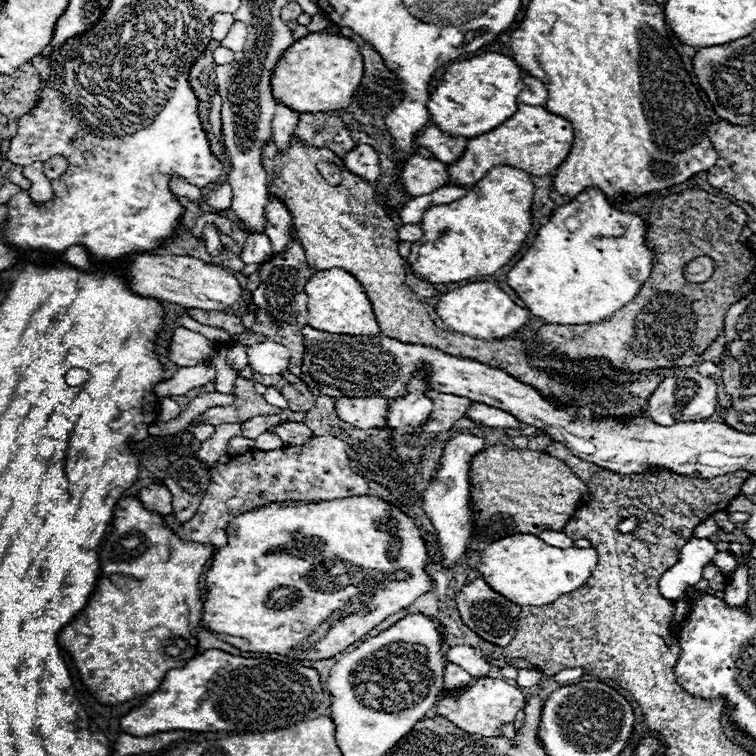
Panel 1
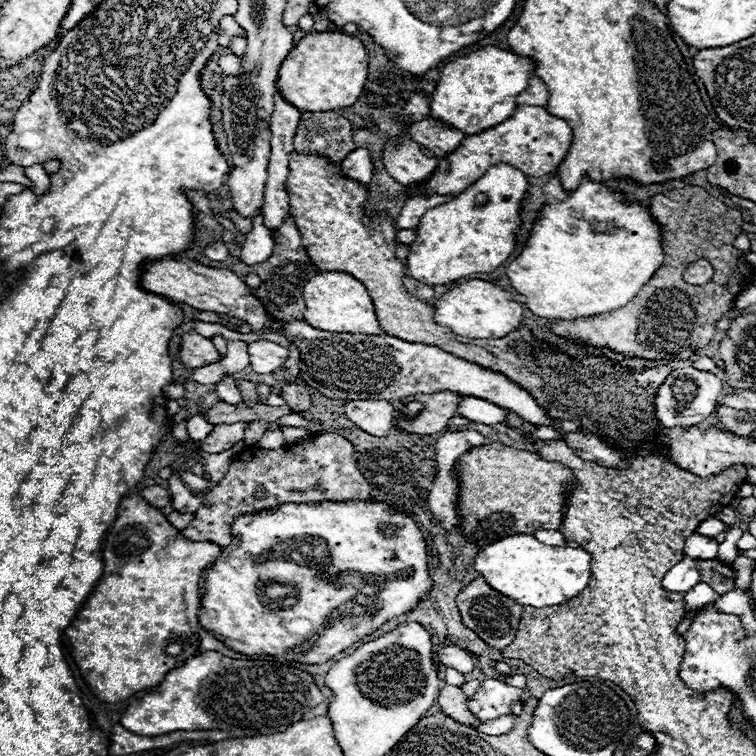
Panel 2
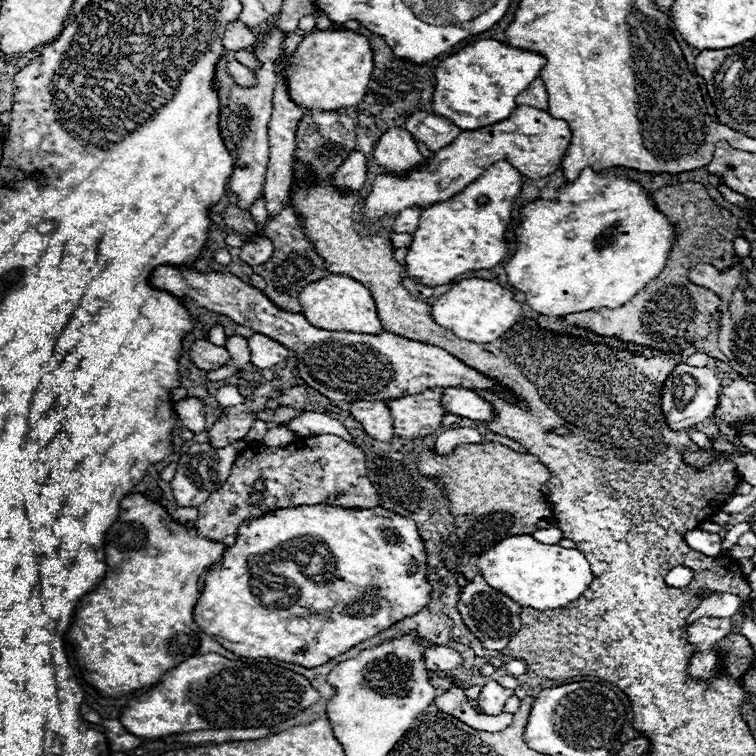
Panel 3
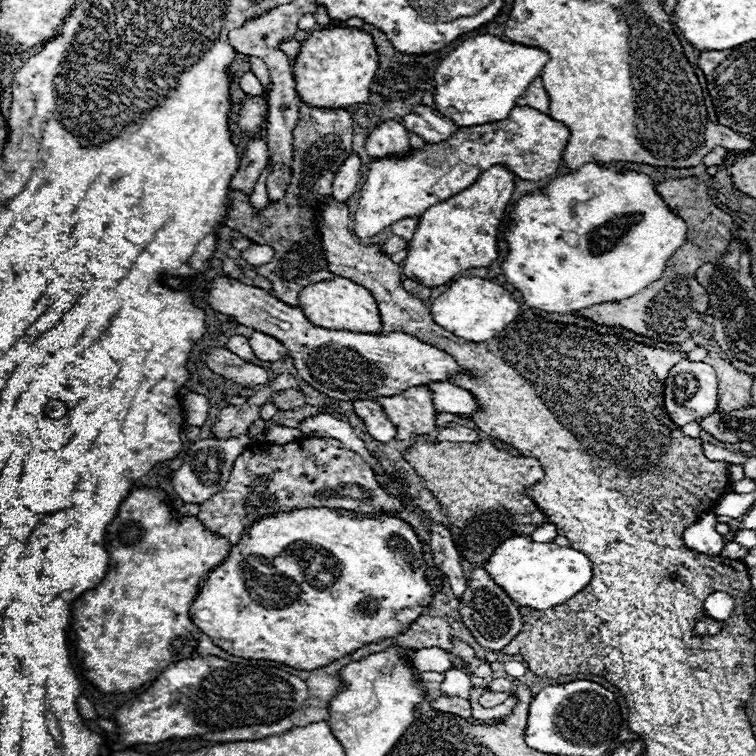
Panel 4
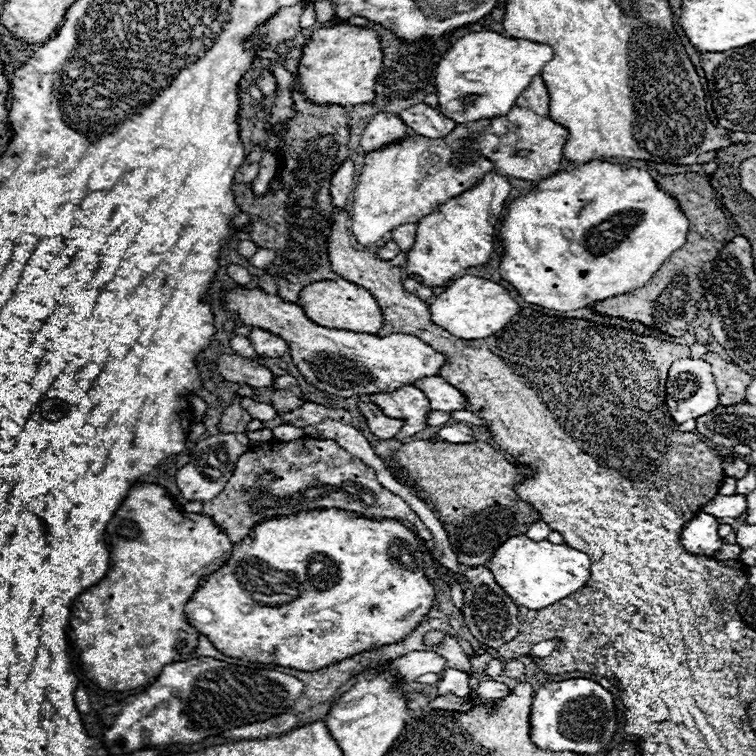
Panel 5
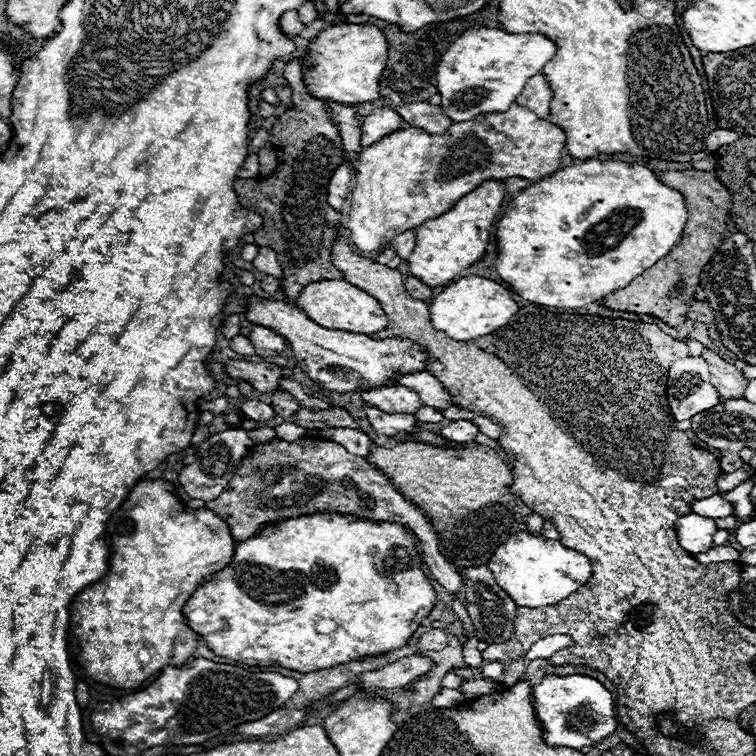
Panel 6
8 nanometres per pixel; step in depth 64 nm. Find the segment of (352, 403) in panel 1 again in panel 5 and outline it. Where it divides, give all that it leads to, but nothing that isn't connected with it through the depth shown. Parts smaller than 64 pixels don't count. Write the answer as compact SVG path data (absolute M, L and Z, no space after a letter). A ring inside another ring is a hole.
M358 402L358 410L368 422L368 430L380 440L392 440L402 428L402 420L394 420L382 414L382 410L372 402Z

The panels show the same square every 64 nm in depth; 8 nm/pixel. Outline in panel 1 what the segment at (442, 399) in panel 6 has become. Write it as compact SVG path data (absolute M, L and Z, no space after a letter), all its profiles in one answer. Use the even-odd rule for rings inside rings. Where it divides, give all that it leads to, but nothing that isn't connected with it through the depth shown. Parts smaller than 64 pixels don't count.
M474 402L472 408L468 408L468 418L474 420L476 424L482 426L490 426L490 428L506 428L506 430L520 430L522 422L516 420L512 414L494 408L494 406L486 406L480 402Z

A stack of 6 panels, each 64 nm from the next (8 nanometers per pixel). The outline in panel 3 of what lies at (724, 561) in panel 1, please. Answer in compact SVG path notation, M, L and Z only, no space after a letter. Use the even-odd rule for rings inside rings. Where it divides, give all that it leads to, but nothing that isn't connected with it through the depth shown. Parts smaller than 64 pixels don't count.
M742 522L742 524L736 524L734 528L730 528L730 530L726 532L724 542L722 542L722 554L728 554L728 550L730 550L732 546L736 546L738 538L740 538L744 532L748 532L748 530L752 530L752 524L748 524L748 522Z

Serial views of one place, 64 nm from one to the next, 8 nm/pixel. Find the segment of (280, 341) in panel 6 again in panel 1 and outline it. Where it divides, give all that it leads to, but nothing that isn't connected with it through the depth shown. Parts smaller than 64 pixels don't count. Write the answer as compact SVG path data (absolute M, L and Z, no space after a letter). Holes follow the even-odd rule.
M260 342L260 344L248 346L246 354L248 354L248 364L258 374L268 374L268 376L280 374L282 376L288 372L290 354L288 354L288 348L284 348L282 344Z

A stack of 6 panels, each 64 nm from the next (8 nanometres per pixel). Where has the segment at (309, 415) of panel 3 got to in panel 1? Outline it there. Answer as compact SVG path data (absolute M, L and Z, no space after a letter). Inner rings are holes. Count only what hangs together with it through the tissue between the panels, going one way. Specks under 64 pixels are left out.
M270 414L270 416L252 416L252 418L244 420L240 426L242 426L242 430L246 430L248 438L256 438L262 432L270 430L272 426L278 426L280 422L281 420L276 414Z

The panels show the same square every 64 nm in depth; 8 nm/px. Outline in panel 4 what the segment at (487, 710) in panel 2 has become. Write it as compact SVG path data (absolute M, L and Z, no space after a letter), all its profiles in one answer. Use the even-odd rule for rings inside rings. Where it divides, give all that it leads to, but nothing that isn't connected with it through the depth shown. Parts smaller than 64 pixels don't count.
M484 688L484 692L480 694L480 704L484 708L494 708L498 704L502 704L506 698L510 698L510 692L490 692L488 688Z

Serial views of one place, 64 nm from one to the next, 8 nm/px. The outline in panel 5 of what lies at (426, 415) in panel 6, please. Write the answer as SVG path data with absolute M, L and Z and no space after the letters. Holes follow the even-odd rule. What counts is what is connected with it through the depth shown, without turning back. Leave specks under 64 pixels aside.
M430 410L427 422L430 426L443 426L451 418L450 413L437 410Z

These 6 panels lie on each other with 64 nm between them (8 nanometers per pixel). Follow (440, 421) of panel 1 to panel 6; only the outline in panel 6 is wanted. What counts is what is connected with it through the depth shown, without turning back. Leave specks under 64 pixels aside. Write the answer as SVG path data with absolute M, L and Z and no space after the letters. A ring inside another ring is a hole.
M404 386L376 388L370 392L360 392L360 396L366 404L376 406L378 410L384 410L388 414L416 414L418 408L424 406L420 396Z

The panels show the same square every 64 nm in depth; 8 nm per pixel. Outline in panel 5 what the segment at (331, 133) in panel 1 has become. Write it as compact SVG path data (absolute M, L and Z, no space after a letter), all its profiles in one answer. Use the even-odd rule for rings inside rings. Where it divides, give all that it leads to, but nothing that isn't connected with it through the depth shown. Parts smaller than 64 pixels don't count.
M300 88L294 90L294 110L302 114L302 126L288 126L284 138L284 188L278 194L266 192L264 198L254 198L250 184L234 184L236 206L248 214L250 224L240 230L250 234L256 246L276 252L276 262L266 268L274 276L278 296L288 302L298 302L304 286L328 276L336 276L328 262L328 228L334 210L330 196L330 180L340 166L340 132L350 138L350 116L342 106L316 106L304 98ZM278 210L278 212L276 212Z

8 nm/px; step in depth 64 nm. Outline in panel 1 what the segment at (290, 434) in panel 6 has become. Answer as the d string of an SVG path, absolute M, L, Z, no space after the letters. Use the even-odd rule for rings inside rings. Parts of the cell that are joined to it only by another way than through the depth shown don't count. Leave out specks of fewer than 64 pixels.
M264 432L264 434L260 434L258 438L256 438L256 448L258 450L264 450L264 452L268 452L268 450L278 450L278 448L282 448L284 446L284 442L278 438L278 434L274 434L274 432Z

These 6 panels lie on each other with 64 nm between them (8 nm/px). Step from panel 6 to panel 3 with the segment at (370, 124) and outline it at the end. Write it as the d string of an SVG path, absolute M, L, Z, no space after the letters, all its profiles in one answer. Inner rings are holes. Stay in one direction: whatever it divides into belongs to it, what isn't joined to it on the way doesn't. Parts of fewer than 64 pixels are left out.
M390 128L386 134L382 134L374 150L374 160L396 176L406 176L412 172L412 168L422 168L426 164L414 138L402 128Z

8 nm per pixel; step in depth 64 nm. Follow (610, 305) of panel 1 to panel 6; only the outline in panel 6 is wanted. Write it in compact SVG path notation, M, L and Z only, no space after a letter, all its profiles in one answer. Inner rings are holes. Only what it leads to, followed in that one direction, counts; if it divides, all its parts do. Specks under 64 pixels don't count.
M590 158L542 178L506 206L496 224L496 270L528 302L554 308L582 308L624 288L652 268L680 242L686 222L688 214L682 194L664 186L652 170L638 164Z

